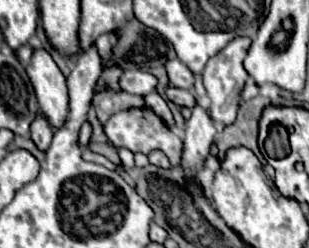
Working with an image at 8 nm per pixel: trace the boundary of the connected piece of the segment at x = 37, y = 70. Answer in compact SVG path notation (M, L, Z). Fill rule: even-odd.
M42 48L34 50L26 72L38 96L42 116L46 116L54 128L62 128L62 124L66 124L66 112L70 112L64 74L52 56Z

